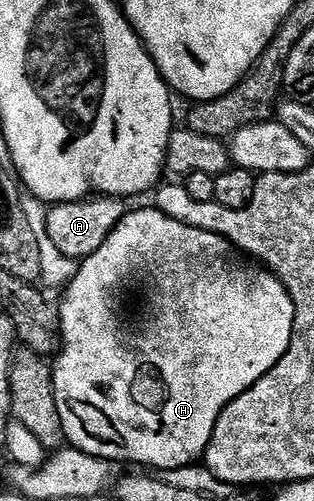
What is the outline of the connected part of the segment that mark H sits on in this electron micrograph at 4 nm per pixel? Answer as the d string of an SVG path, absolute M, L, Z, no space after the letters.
M150 208L150 210L130 209L123 216L123 220L120 224L118 224L111 232L111 236L107 236L107 240L103 244L103 248L99 248L99 252L95 252L90 256L90 258L84 259L84 261L78 265L77 275L69 281L68 286L64 287L63 293L60 297L61 296L61 306L59 302L59 313L61 315L61 333L59 335L60 346L59 353L56 355L56 358L58 357L57 363L54 361L51 369L53 372L55 408L59 408L59 416L66 423L71 424L72 449L81 450L84 454L90 454L96 458L103 458L110 464L116 464L116 462L138 462L141 466L154 466L157 470L181 470L184 466L191 465L196 458L198 461L198 459L204 455L207 444L211 440L211 432L215 432L215 424L219 420L221 413L227 408L227 404L231 404L243 392L250 390L264 374L271 372L271 368L275 368L275 364L279 364L279 360L285 355L287 348L291 344L291 332L293 331L293 325L295 324L295 304L291 300L291 296L287 292L285 285L283 285L282 282L270 272L270 270L266 270L265 267L260 264L254 264L252 261L246 260L239 253L237 247L229 243L226 238L223 238L213 232L207 232L206 230L200 230L194 226L183 224L182 222L167 216L162 213L161 210L156 208Z

